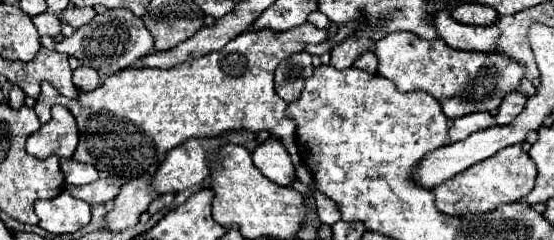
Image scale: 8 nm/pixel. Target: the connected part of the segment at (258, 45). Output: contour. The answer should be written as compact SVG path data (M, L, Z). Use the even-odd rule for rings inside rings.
M269 29L245 31L221 51L189 59L169 69L123 69L107 77L97 89L89 93L81 91L77 99L63 97L43 81L35 113L45 123L55 103L65 105L75 115L81 135L73 159L115 177L153 175L167 151L189 139L207 139L229 131L269 131L283 143L295 169L299 169L301 157L295 145L295 123L285 117L287 103L275 93L273 71L285 57L303 51L303 45L285 41Z

